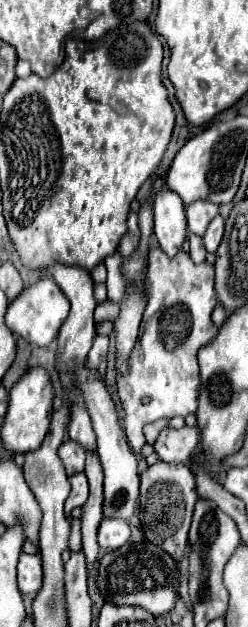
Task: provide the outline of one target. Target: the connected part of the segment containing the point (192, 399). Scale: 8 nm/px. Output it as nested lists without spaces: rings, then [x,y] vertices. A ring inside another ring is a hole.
[[[152,248],[148,260],[148,278],[144,286],[146,290],[156,290],[156,298],[150,298],[148,294],[148,300],[162,300],[160,308],[144,326],[140,344],[144,370],[156,370],[156,378],[144,378],[144,374],[140,374],[140,370],[132,370],[132,366],[128,368],[126,376],[116,376],[118,398],[122,392],[130,392],[132,386],[132,396],[128,396],[130,404],[122,404],[122,408],[128,444],[136,454],[140,452],[142,444],[146,443],[142,430],[144,424],[156,422],[160,418],[188,416],[196,412],[200,386],[196,354],[218,334],[218,328],[212,324],[210,318],[216,306],[214,268],[210,264],[194,264],[186,252],[178,252],[174,258],[170,258],[160,248]]]

